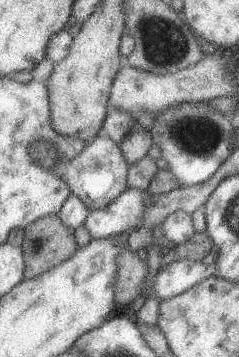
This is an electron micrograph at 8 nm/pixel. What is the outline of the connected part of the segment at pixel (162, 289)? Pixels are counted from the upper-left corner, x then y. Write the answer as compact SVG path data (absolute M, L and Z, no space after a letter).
M193 259L179 260L161 268L153 278L153 285L159 300L166 300L186 292L215 272L215 264L205 266L203 262Z

